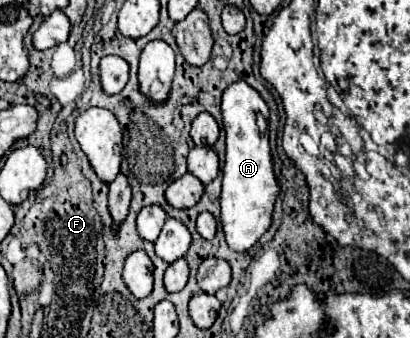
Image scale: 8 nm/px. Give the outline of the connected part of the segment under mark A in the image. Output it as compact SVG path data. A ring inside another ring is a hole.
M244 80L230 84L222 92L222 122L224 122L224 130L226 130L226 158L224 158L224 170L222 170L224 176L222 176L222 192L220 192L220 222L222 222L226 244L236 252L246 252L248 248L252 248L258 242L258 238L270 228L274 202L280 192L276 176L272 172L272 156L270 156L268 136L262 136L256 126L256 116L260 114L260 110L264 114L268 114L266 102Z

